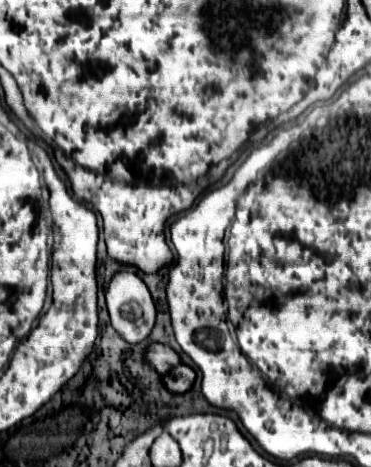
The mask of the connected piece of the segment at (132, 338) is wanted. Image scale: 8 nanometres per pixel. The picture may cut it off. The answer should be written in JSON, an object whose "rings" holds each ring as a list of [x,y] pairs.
{"rings":[[[124,269],[112,275],[106,287],[106,305],[110,313],[110,323],[120,333],[122,339],[126,339],[128,343],[140,343],[150,335],[154,327],[154,319],[156,319],[156,309],[154,309],[154,301],[150,297],[146,283],[134,271]]]}

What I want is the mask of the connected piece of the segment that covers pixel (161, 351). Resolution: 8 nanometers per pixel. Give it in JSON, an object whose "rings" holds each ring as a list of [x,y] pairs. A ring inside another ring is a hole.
{"rings":[[[152,343],[148,347],[144,359],[158,375],[166,375],[170,369],[174,369],[180,363],[178,353],[174,349],[170,349],[168,345],[162,345],[162,343]]]}

